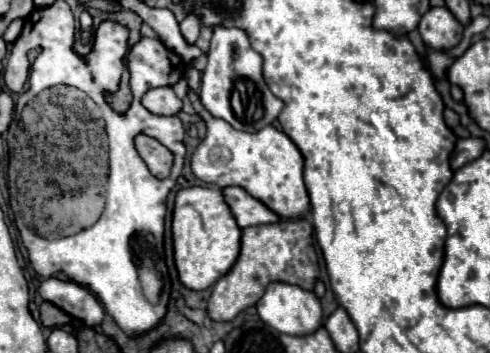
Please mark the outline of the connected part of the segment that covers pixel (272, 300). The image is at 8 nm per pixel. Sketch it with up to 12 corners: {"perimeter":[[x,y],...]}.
{"perimeter":[[282,282],[268,286],[256,310],[290,336],[322,326],[314,292]]}

